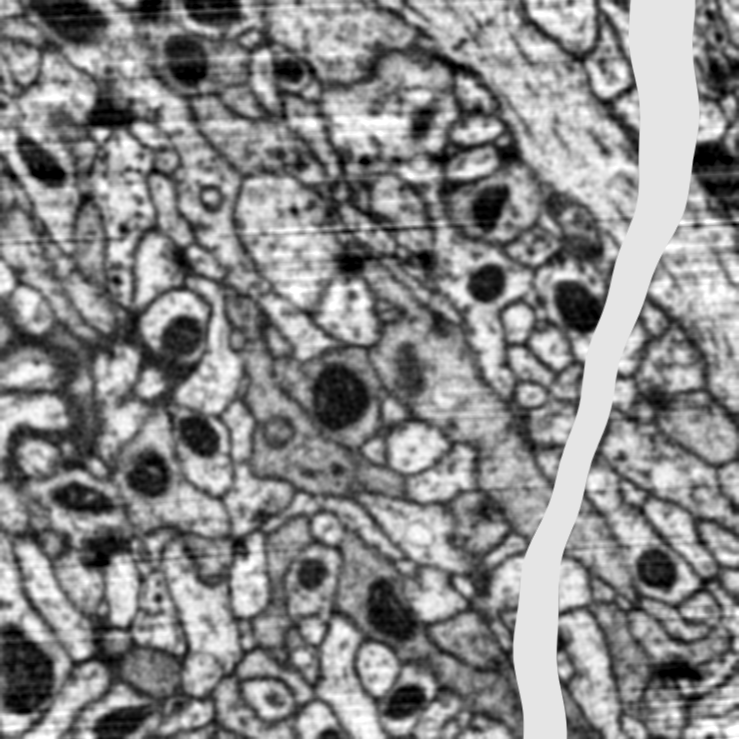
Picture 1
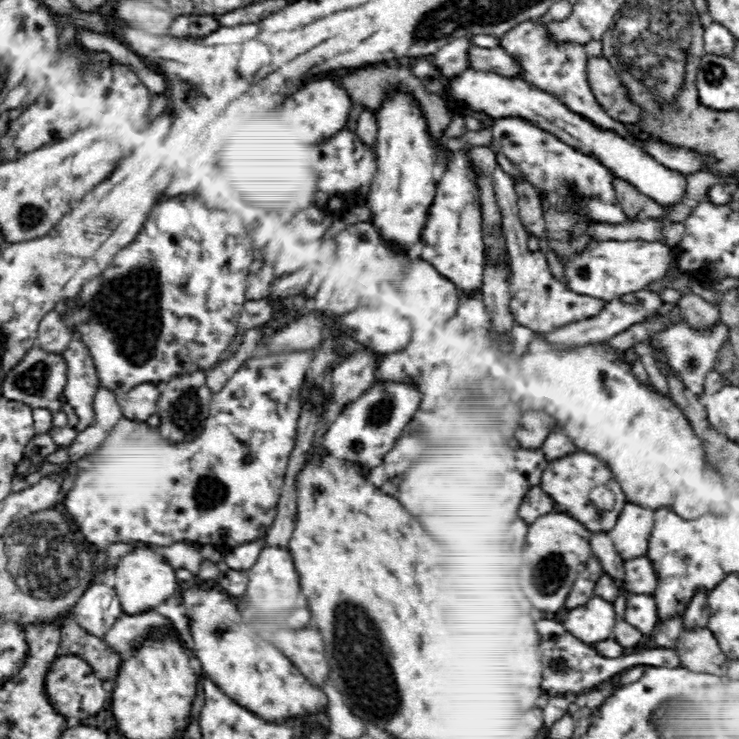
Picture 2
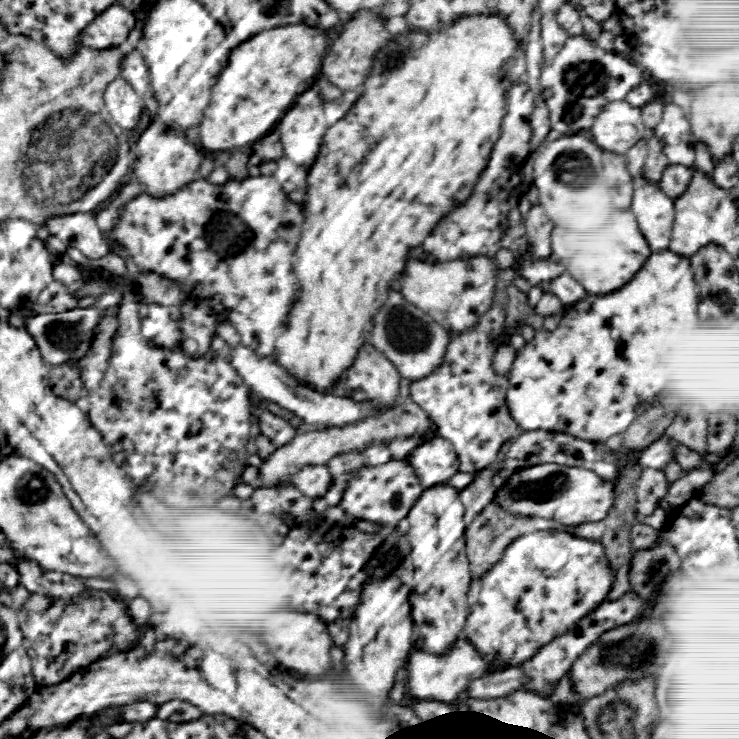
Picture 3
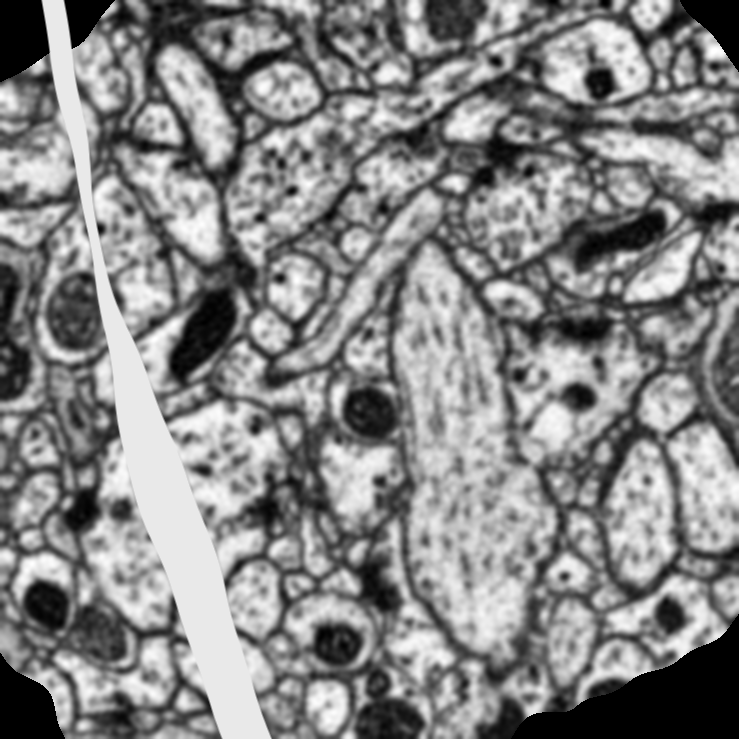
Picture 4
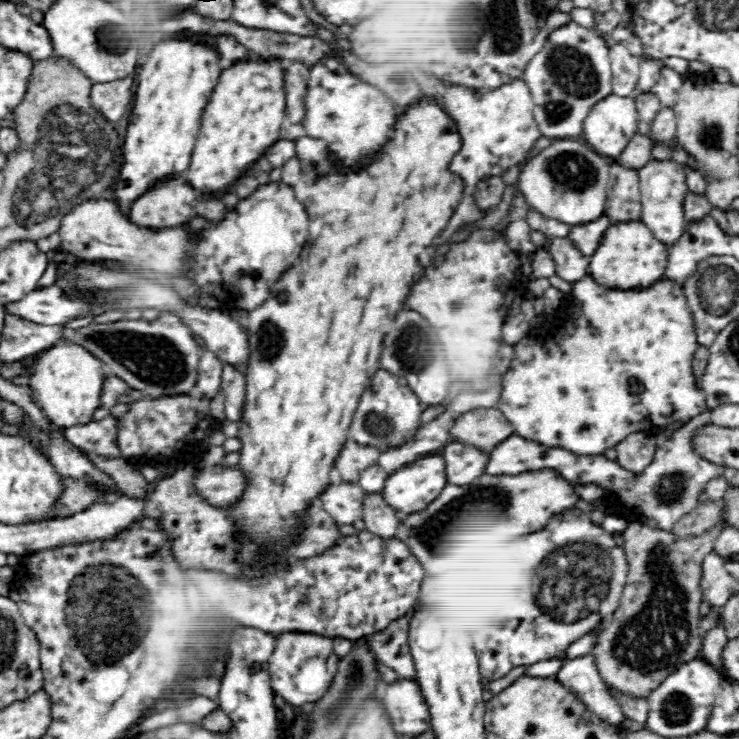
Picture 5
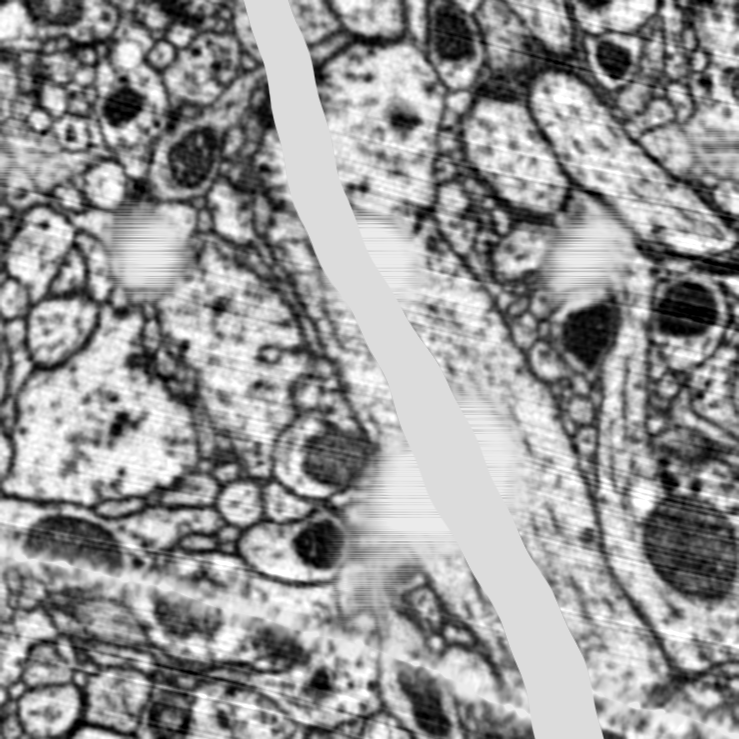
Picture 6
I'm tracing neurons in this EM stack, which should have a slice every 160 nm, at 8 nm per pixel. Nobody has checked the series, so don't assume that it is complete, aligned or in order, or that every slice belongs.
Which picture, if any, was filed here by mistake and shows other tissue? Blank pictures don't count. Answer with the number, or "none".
1

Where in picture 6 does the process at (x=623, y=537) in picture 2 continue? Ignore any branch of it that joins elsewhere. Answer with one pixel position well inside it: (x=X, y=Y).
(x=39, y=246)

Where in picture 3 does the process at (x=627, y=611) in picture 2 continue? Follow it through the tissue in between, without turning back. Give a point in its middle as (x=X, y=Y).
(x=680, y=146)

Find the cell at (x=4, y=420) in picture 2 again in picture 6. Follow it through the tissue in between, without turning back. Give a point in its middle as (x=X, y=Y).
(x=732, y=199)

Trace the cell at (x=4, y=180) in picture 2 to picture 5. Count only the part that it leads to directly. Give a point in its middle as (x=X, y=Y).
(x=22, y=484)

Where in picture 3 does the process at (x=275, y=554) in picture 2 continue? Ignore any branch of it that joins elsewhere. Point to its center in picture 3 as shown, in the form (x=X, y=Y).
(x=306, y=121)

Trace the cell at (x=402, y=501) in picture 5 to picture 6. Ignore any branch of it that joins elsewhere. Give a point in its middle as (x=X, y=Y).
(x=280, y=506)

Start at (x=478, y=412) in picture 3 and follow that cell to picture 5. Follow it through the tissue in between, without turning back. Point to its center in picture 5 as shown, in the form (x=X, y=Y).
(x=668, y=489)

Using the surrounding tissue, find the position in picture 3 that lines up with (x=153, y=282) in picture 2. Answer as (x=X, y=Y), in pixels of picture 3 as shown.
(x=158, y=437)

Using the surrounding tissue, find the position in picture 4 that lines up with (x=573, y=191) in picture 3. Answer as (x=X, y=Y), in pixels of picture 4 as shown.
(x=325, y=626)

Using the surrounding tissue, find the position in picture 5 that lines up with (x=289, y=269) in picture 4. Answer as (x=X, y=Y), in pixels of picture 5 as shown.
(x=396, y=504)

